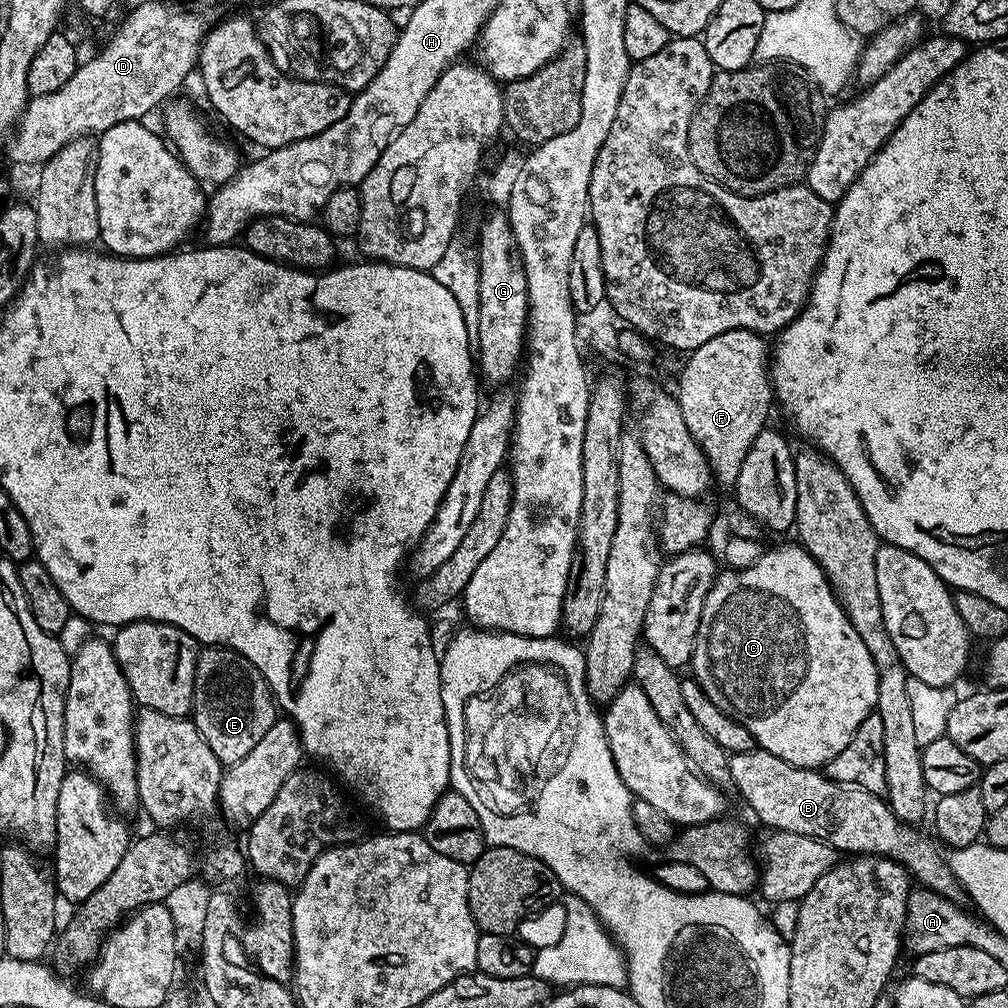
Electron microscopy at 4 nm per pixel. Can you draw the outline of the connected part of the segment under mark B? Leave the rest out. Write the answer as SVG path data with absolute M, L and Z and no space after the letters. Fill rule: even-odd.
M759 746L753 752L729 755L728 769L735 791L740 791L741 798L748 803L749 810L765 824L765 829L818 838L840 854L886 856L890 860L897 860L919 887L928 888L934 894L947 900L960 902L965 899L964 887L948 865L947 855L943 851L940 853L941 845L931 835L923 836L919 832L921 830L919 827L905 826L897 820L892 815L892 807L888 805L883 795L853 784L840 784L815 768L799 768L778 758L778 754L770 754Z

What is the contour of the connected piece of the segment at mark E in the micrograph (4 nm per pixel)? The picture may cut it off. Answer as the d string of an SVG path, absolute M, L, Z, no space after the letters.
M204 646L196 659L190 719L221 765L246 758L278 718L278 705L264 675L233 648Z

